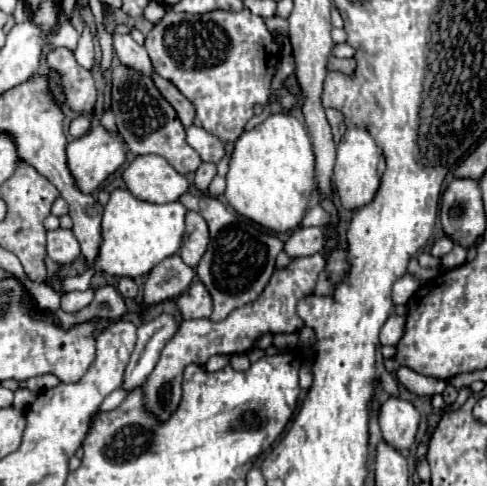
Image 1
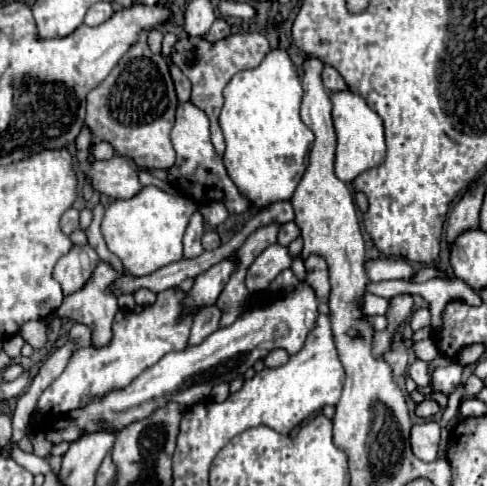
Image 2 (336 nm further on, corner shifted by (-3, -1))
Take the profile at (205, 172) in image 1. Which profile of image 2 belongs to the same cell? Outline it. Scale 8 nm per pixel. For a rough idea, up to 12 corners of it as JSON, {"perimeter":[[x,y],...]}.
{"perimeter":[[155,186],[115,200],[107,248],[131,276],[183,258],[195,206]]}

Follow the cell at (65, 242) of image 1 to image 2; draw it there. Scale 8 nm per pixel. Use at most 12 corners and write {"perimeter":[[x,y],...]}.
{"perimeter":[[73,246],[55,266],[63,294],[89,280],[97,252]]}

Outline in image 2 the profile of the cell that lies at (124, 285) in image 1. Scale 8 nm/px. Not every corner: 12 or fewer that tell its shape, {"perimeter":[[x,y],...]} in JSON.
{"perimeter":[[141,288],[133,294],[139,306],[155,302],[157,294]]}

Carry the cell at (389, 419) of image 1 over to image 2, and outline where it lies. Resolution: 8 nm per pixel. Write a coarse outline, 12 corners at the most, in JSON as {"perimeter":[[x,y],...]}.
{"perimeter":[[435,420],[411,428],[411,450],[423,462],[439,452],[441,428]]}

